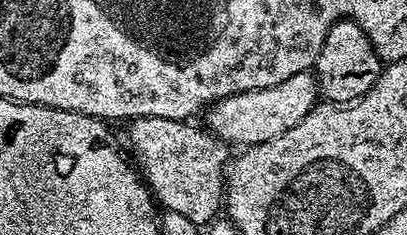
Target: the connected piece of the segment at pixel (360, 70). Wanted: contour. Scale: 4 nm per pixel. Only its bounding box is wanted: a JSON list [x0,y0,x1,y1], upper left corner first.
[315,19,383,105]

